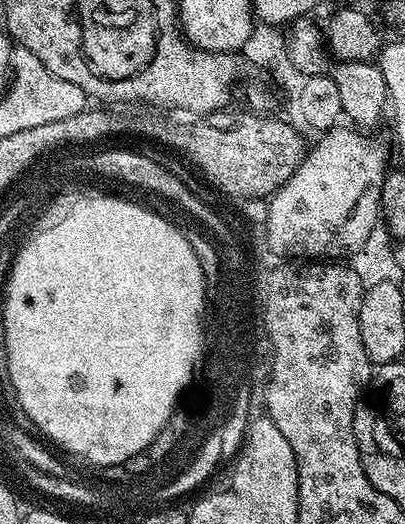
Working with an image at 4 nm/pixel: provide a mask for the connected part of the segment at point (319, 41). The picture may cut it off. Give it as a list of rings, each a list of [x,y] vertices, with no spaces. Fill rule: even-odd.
[[[301,19],[291,22],[286,33],[287,60],[298,72],[304,72],[306,76],[319,77],[327,74],[338,83],[338,91],[342,95],[342,107],[344,117],[353,126],[360,129],[371,129],[386,113],[386,106],[389,104],[389,95],[382,71],[372,61],[337,61],[331,62],[328,69],[330,54],[326,48],[326,37],[312,19]],[[292,29],[292,30],[291,30]],[[289,31],[289,32],[288,32]]]

